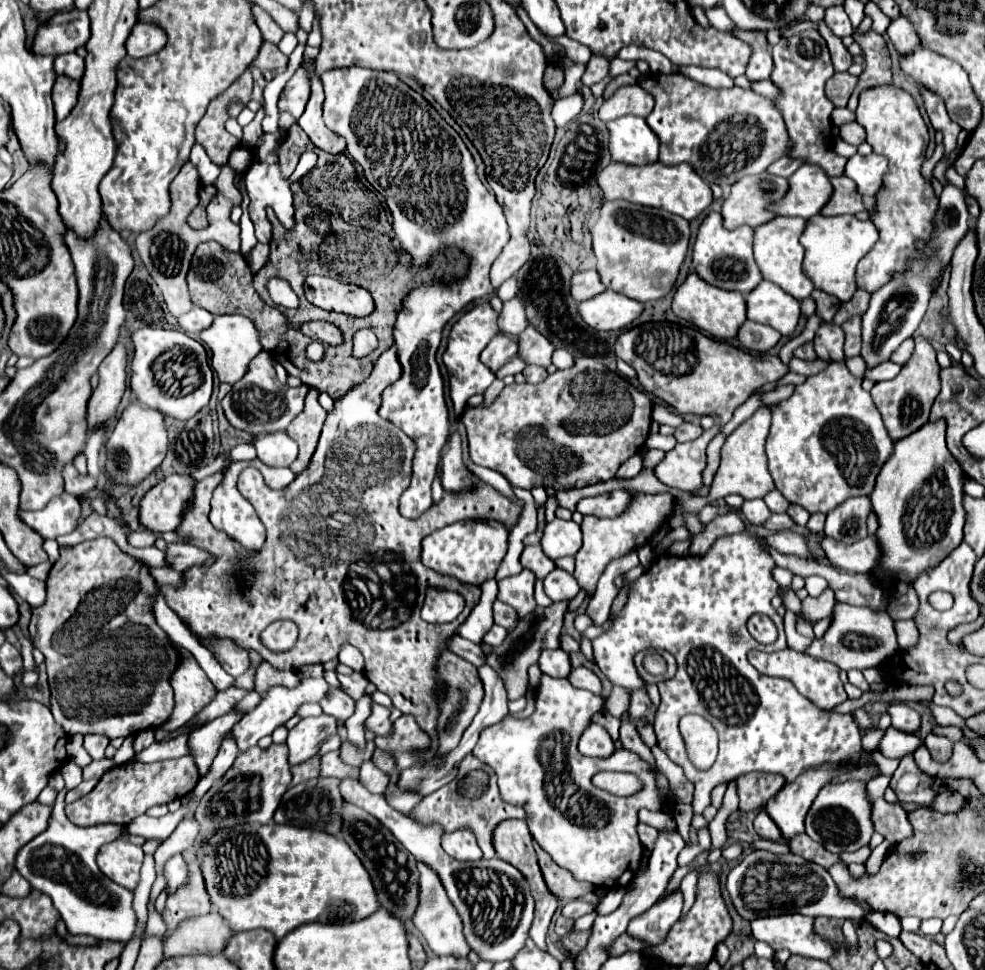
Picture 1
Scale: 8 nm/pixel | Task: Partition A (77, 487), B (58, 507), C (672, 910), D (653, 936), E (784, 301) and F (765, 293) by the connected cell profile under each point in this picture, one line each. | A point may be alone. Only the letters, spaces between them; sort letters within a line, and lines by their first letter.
A
B
C D
E F

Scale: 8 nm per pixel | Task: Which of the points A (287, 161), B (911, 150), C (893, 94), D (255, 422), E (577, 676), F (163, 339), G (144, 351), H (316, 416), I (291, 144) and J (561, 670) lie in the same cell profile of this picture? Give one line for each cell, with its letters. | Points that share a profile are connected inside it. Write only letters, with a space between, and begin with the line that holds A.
A I
B C
D
E
F G
H
J

